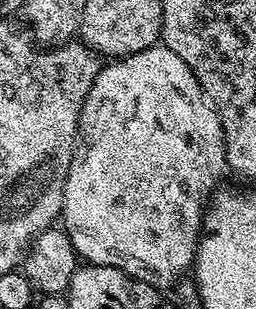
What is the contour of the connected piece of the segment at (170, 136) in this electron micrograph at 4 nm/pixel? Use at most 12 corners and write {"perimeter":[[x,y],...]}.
{"perimeter":[[156,46],[102,65],[61,227],[166,290],[227,143]]}

